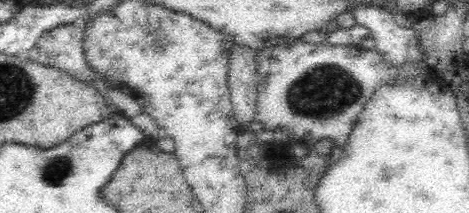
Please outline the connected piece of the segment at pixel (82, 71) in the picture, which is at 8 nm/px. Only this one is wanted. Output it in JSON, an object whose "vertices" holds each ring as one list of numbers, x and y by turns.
{"vertices":[[62,24,44,33,37,47,45,55,45,63,56,69,68,72,74,78,90,82,100,75,86,64,82,54,85,31,73,24]]}

